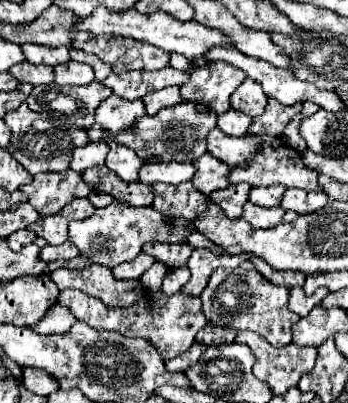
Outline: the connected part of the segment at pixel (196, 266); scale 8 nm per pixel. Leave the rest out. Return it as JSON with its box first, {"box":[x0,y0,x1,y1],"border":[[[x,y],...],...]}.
{"box":[181,249,251,295],"border":[[[195,249],[189,257],[189,271],[191,271],[191,281],[181,289],[187,295],[201,295],[203,289],[207,287],[207,281],[211,277],[211,273],[217,267],[225,267],[231,263],[231,267],[239,267],[239,263],[243,263],[245,259],[249,259],[251,255],[239,255],[239,257],[215,257],[211,251],[207,249]]]}

